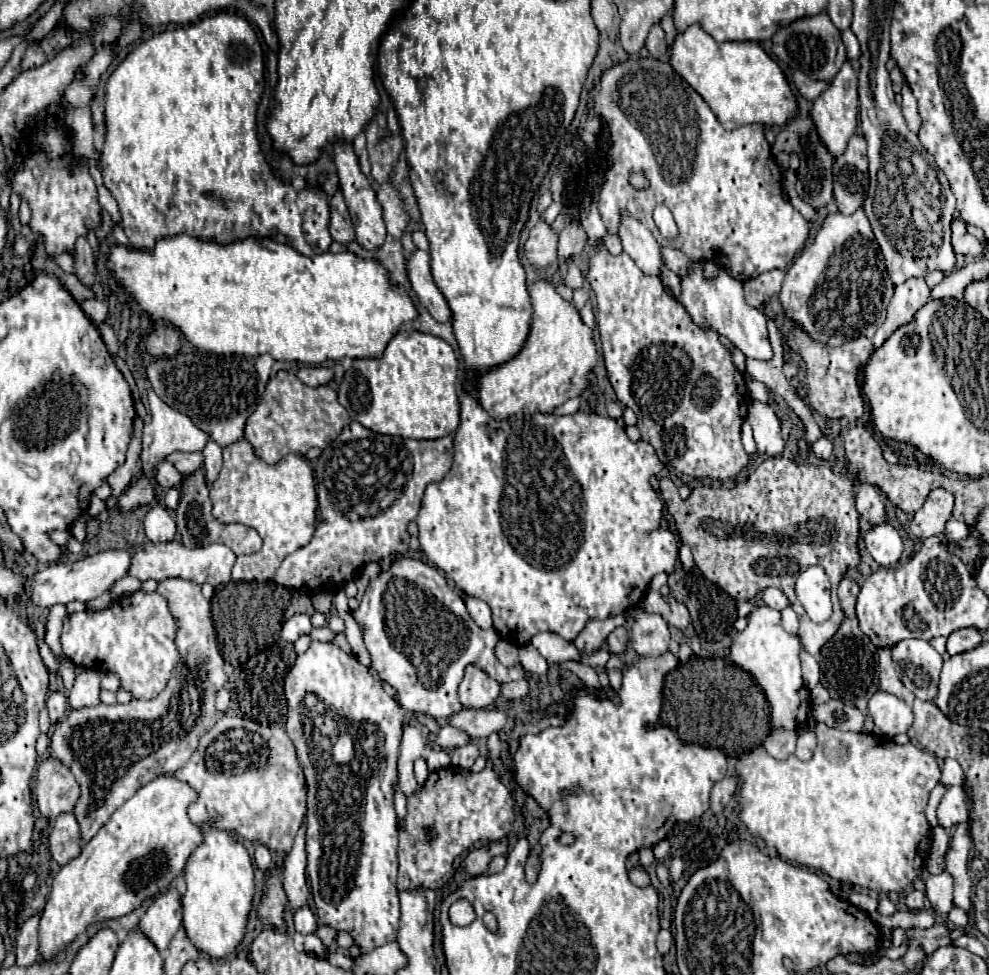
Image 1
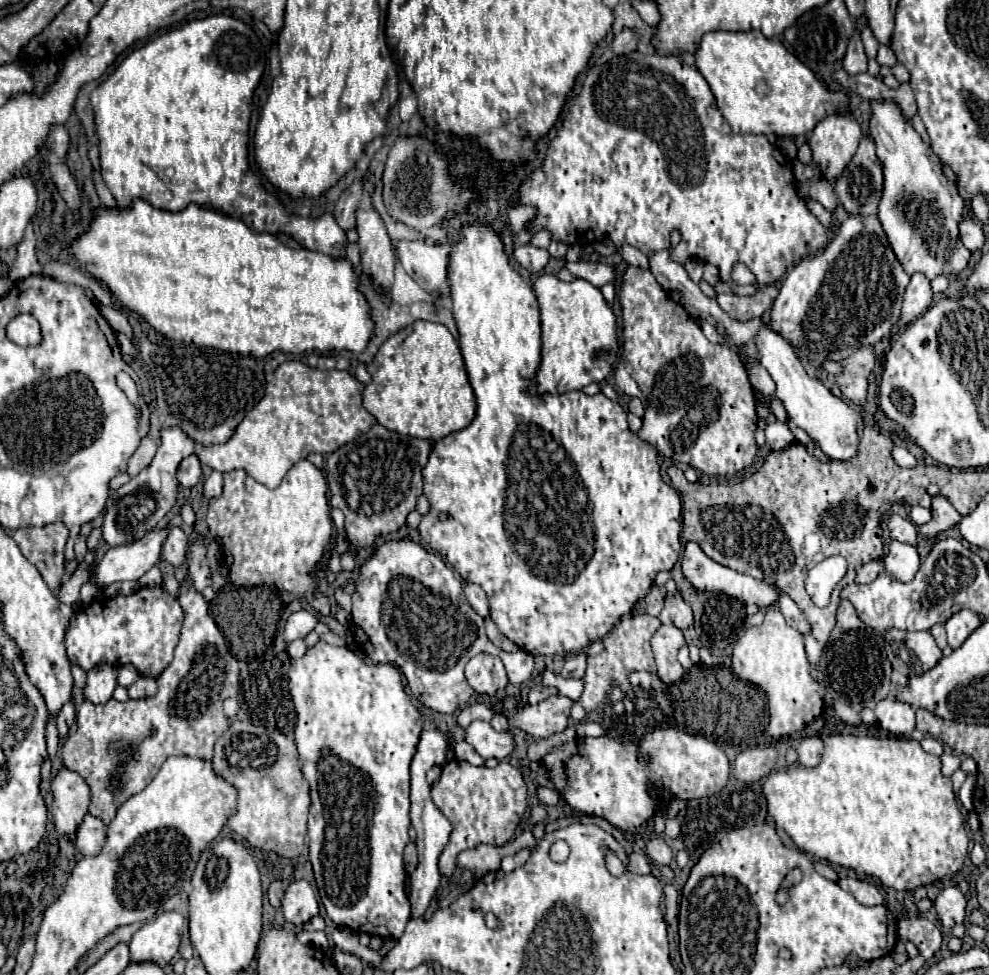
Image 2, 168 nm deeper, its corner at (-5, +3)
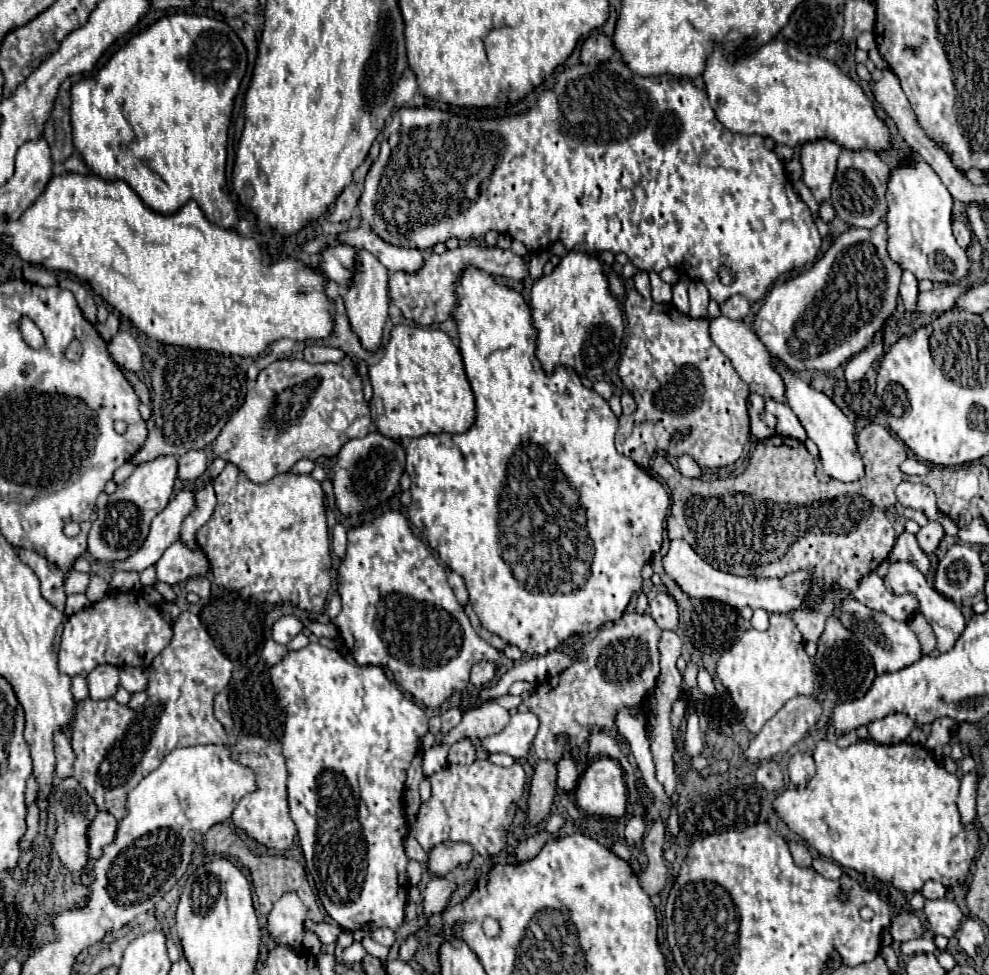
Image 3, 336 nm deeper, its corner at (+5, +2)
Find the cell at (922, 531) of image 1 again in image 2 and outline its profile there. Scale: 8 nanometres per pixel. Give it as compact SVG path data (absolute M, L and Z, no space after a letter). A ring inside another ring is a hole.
M935 496L933 498L931 512L933 512L931 522L927 522L925 526L919 526L919 534L923 538L935 538L939 532L949 530L949 528L953 528L955 524L961 522L961 514L943 496Z

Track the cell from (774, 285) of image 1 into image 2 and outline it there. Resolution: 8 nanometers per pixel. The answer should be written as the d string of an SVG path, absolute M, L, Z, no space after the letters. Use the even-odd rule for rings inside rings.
M765 286L757 290L753 296L735 296L735 294L719 294L717 302L719 306L735 320L751 320L763 316L767 308L771 308L771 302L775 300L777 288Z

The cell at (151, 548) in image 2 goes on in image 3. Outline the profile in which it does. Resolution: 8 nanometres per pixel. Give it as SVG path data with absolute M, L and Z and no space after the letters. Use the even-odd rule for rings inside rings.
M179 491L173 501L153 519L149 535L145 543L135 551L129 559L109 563L115 571L137 571L151 567L157 563L157 559L165 553L165 549L179 537L179 529L183 519L193 511L195 507L195 493L193 491Z

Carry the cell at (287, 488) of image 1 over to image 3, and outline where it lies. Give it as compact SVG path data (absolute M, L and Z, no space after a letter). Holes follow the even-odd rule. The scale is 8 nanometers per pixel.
M225 465L213 485L217 505L211 519L197 531L197 543L211 563L215 583L255 601L267 601L273 605L293 603L299 609L321 613L331 591L331 547L321 483L311 475L287 471L275 475L263 485L255 485L235 465Z

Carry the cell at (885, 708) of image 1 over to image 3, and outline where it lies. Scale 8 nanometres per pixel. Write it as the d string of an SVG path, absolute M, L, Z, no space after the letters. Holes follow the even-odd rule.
M903 713L887 715L885 719L875 719L867 725L869 739L877 743L901 743L913 731L913 719Z

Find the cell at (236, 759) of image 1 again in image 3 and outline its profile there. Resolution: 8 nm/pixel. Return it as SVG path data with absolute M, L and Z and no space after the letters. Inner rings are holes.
M241 735L233 743L229 743L229 751L231 759L237 759L241 765L249 767L255 773L257 781L257 789L245 795L237 805L237 811L233 811L233 825L267 849L279 853L287 851L295 839L297 829L289 817L287 807L287 767L285 757L281 755L281 743L277 739L263 739L257 735Z

